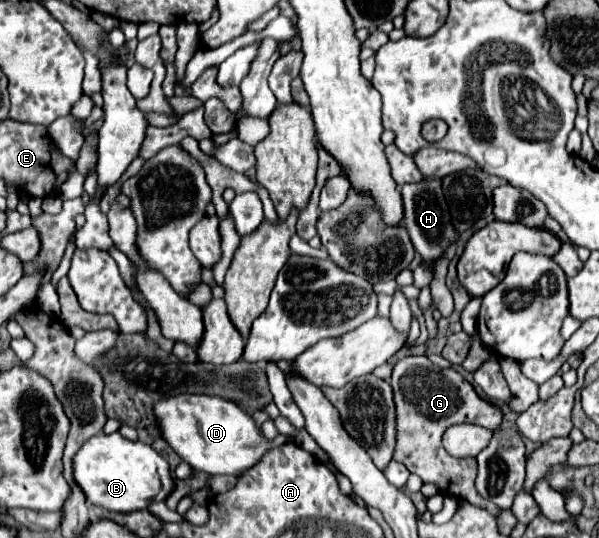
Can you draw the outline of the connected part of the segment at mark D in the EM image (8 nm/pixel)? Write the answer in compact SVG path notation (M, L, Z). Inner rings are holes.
M178 394L156 402L154 414L166 442L198 472L240 476L250 470L250 466L256 466L262 456L274 448L274 442L262 436L260 426L250 414L218 396Z

